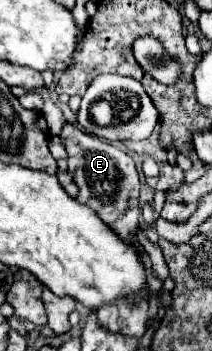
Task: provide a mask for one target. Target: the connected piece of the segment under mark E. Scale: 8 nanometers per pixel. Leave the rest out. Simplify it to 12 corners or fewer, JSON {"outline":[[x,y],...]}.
{"outline":[[66,122],[76,200],[126,244],[140,218],[134,160]]}

